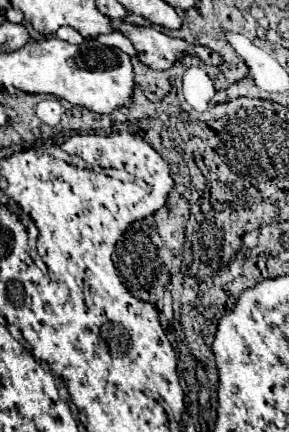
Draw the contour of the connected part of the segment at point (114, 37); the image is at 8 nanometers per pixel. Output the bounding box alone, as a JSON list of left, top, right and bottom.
[98,31,138,57]

